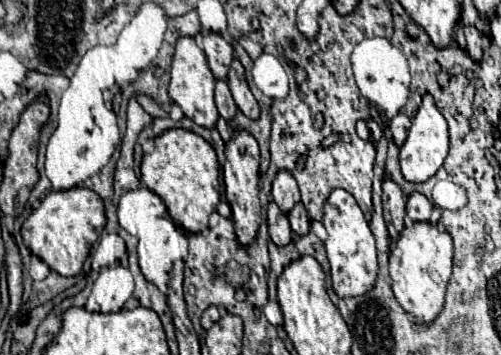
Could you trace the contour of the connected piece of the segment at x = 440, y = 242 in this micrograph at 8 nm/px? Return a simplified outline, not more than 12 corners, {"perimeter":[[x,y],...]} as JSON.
{"perimeter":[[412,223],[390,249],[406,313],[430,323],[444,305],[452,237]]}

